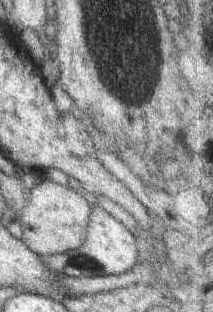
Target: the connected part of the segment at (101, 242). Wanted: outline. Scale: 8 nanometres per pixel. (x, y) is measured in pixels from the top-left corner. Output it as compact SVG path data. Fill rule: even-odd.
M91 204L86 225L85 243L82 243L81 247L47 255L41 259L43 266L51 273L59 273L69 277L117 275L117 273L123 273L135 265L135 261L137 261L135 239L136 236L121 222L118 222L114 217L109 217L109 214L97 204Z

